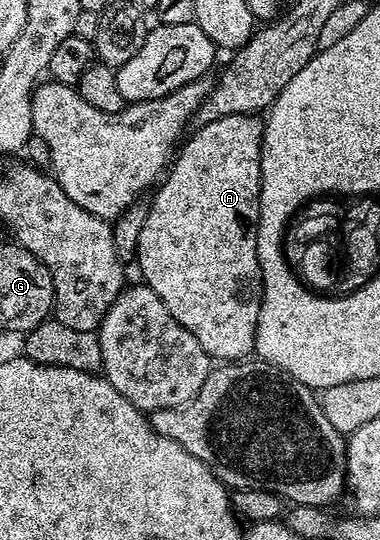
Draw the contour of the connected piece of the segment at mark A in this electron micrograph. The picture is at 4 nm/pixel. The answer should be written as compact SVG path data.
M231 115L197 126L195 129L196 132L193 130L183 140L170 170L163 176L159 186L155 188L154 194L156 196L152 199L152 208L149 209L148 216L145 217L144 224L140 227L140 236L136 239L136 259L140 262L141 273L144 274L143 282L150 289L154 289L154 293L158 293L158 297L162 297L162 301L166 305L166 309L170 309L174 321L178 321L178 325L182 325L190 333L194 333L194 337L198 337L198 345L202 345L202 349L206 349L206 353L212 356L213 360L240 361L251 356L256 346L256 322L258 321L262 290L256 230L260 212L260 146L264 136L264 124L256 115Z

